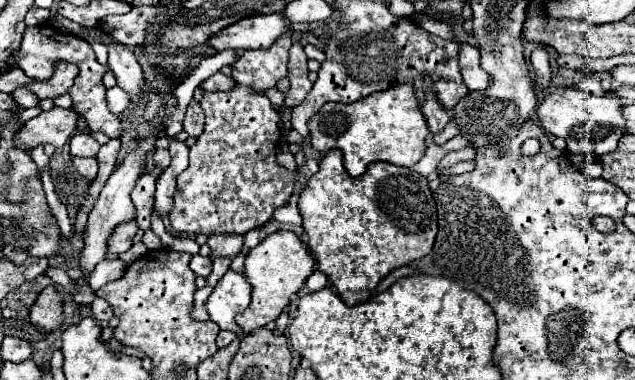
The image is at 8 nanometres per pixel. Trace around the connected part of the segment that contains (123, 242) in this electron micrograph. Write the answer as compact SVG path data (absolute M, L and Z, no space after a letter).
M135 219L117 225L117 231L113 233L113 239L109 241L109 251L111 253L129 251L129 247L133 245L133 237L135 237L137 231L139 231L139 227L137 227L137 221Z

